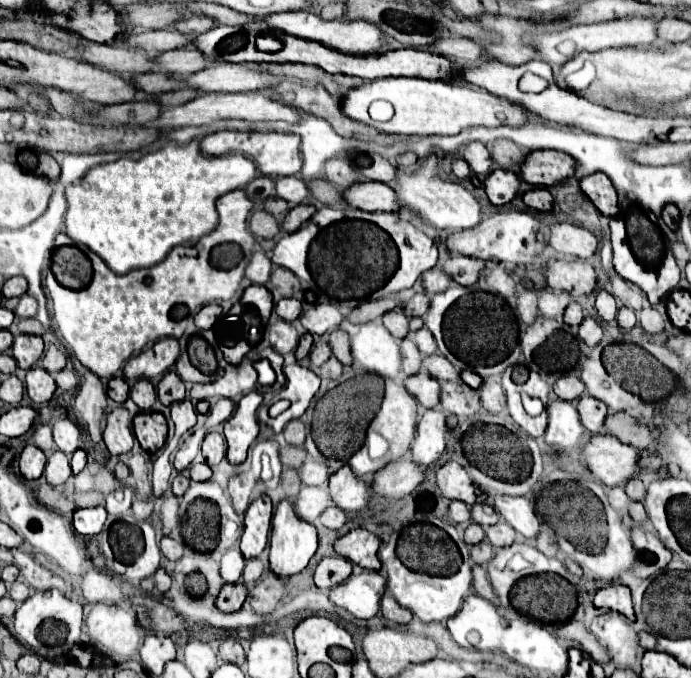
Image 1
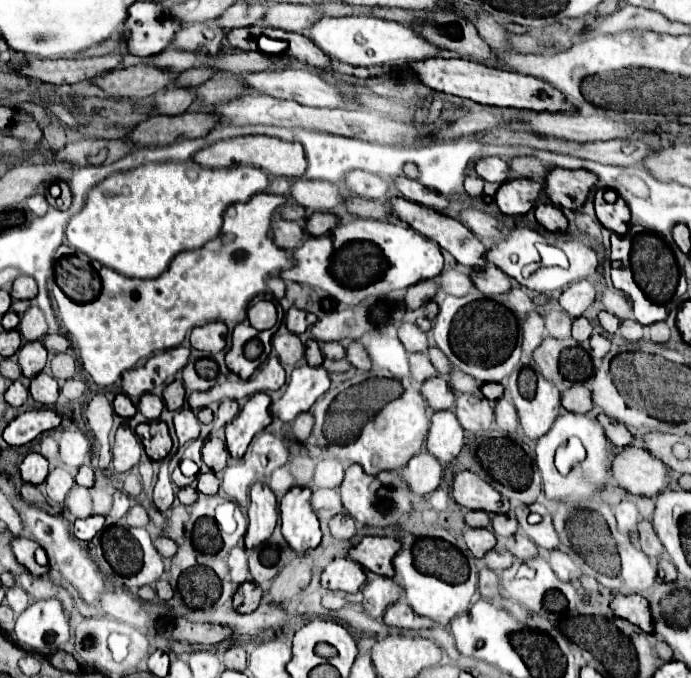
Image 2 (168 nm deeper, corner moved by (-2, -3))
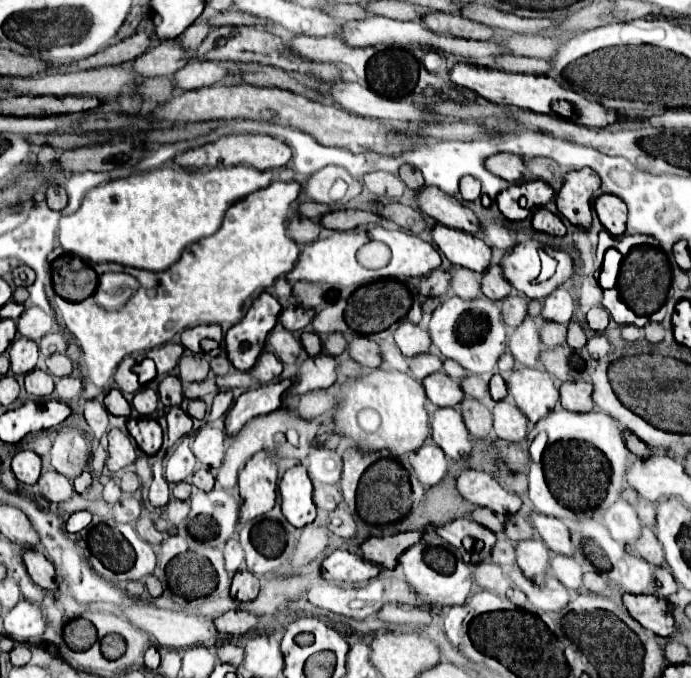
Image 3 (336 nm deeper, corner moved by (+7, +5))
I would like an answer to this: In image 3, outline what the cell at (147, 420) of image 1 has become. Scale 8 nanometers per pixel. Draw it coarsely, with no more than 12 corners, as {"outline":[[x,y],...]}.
{"outline":[[129,418],[127,430],[145,454],[157,454],[163,434],[153,418]]}

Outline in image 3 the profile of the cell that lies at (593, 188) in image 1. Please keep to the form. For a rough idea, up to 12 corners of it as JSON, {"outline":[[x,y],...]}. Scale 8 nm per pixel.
{"outline":[[613,194],[595,198],[595,212],[613,236],[625,232],[627,206]]}

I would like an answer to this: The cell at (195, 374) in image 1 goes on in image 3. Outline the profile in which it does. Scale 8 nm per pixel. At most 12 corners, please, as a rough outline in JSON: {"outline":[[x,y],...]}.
{"outline":[[185,352],[179,360],[183,382],[207,378],[209,364]]}

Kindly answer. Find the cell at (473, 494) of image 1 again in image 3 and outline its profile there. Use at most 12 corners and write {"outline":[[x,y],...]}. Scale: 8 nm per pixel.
{"outline":[[463,470],[457,490],[475,506],[497,514],[521,508],[487,472]]}

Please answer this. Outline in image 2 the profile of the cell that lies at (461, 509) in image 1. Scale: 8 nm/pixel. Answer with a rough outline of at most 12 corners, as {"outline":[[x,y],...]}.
{"outline":[[468,512],[466,524],[472,528],[488,528],[490,514]]}

